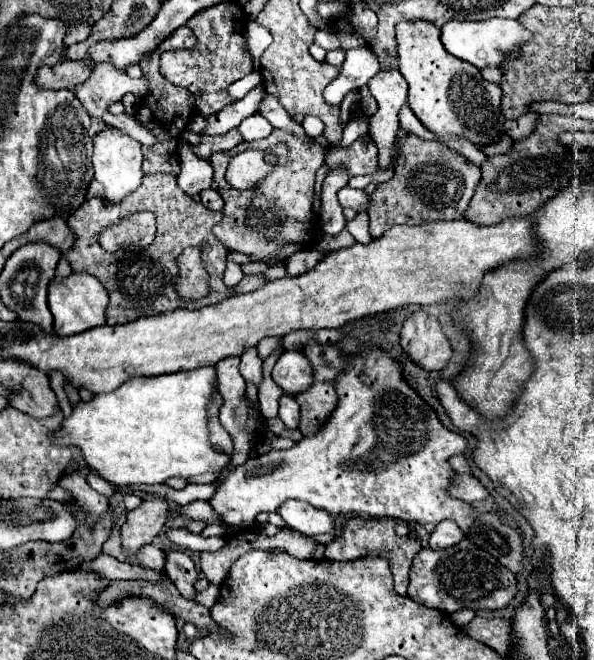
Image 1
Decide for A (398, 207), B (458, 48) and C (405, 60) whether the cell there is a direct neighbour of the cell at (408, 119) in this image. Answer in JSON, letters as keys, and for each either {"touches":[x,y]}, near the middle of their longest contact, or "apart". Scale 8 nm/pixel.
{"A":{"touches":[421,137]},"B":"apart","C":{"touches":[421,122]}}

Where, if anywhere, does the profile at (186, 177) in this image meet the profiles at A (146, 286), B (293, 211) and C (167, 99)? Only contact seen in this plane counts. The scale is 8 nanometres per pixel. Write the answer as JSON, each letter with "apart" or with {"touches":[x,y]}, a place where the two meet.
{"A":{"touches":[182,189]},"B":{"touches":[212,170]},"C":{"touches":[178,157]}}

